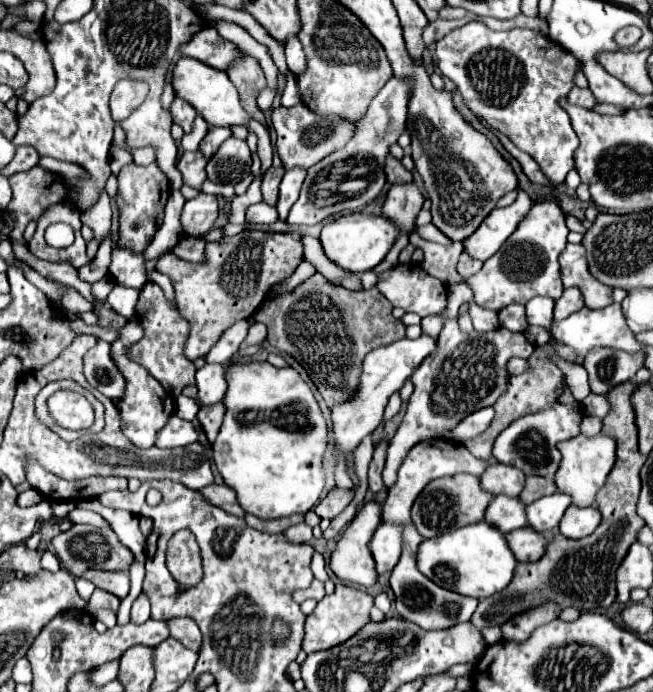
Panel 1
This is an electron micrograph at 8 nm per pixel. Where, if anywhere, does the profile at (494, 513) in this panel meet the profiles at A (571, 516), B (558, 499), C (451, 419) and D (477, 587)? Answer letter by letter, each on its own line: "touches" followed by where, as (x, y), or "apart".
A: apart
B: touches (525, 514)
C: apart
D: touches (494, 527)

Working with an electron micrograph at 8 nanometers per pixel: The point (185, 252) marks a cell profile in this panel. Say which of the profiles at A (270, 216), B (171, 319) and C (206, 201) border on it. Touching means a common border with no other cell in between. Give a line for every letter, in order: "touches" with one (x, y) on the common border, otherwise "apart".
A: apart
B: apart
C: touches (193, 235)

